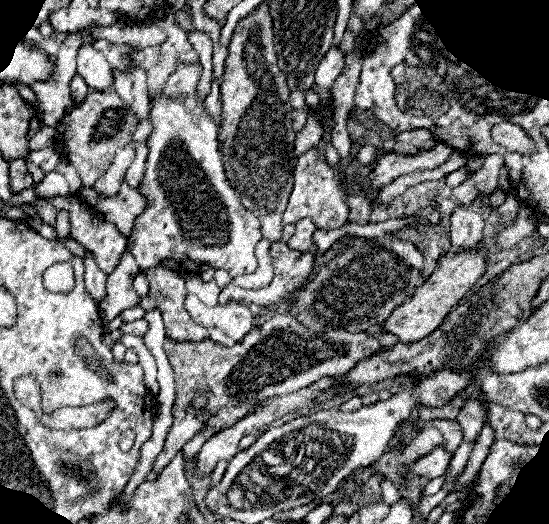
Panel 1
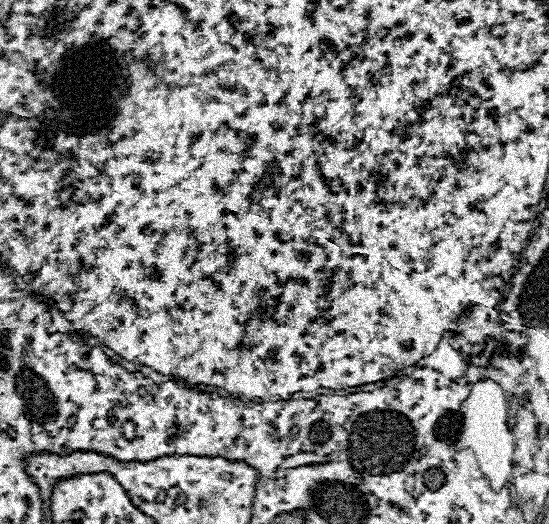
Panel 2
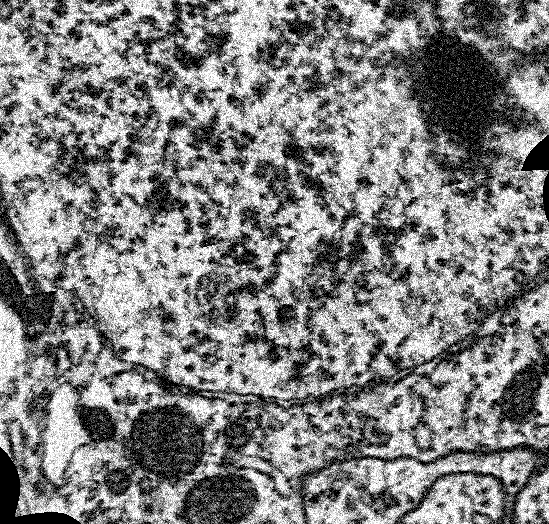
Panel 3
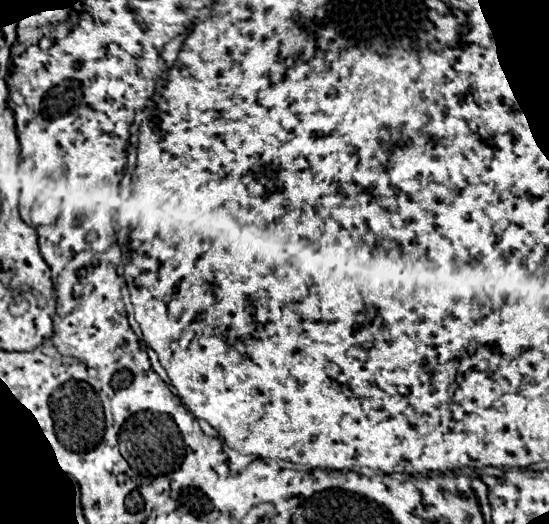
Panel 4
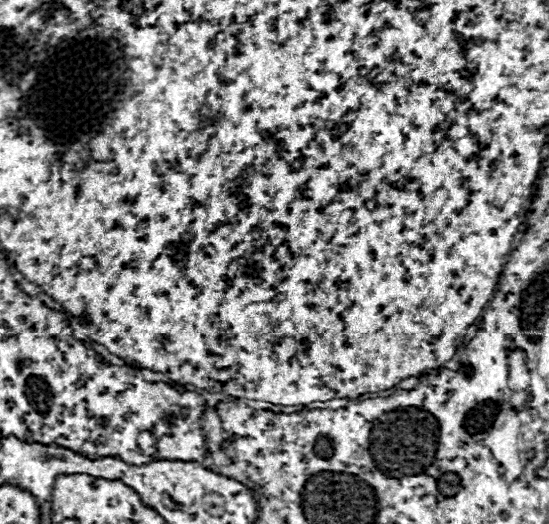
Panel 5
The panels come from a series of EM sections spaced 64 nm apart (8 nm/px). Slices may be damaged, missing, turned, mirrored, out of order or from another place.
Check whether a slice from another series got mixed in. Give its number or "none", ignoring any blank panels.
1

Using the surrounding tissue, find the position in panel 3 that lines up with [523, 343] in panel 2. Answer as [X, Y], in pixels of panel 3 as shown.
[30, 345]

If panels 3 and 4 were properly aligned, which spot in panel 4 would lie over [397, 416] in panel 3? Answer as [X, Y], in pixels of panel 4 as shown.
[75, 222]

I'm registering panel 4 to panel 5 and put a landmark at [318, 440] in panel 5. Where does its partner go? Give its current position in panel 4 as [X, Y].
[121, 371]

